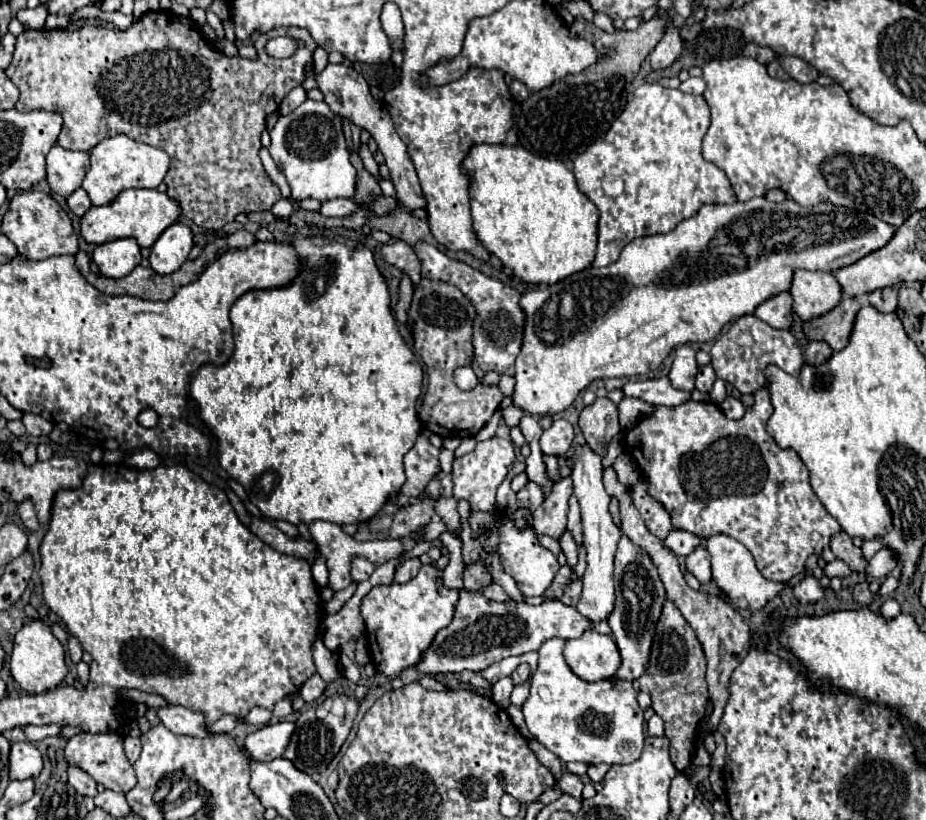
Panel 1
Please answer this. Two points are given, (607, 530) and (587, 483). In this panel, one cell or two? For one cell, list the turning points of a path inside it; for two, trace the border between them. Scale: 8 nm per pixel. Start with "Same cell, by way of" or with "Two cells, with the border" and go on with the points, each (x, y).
Same cell, by way of (595, 499)

